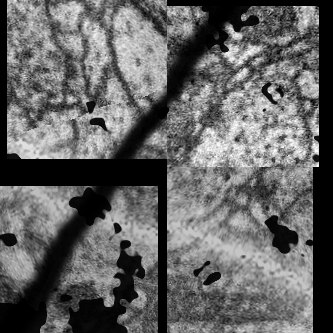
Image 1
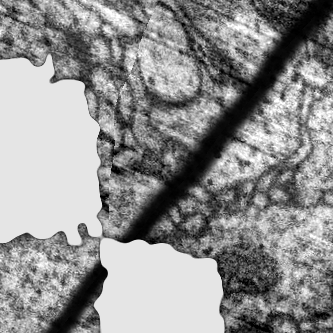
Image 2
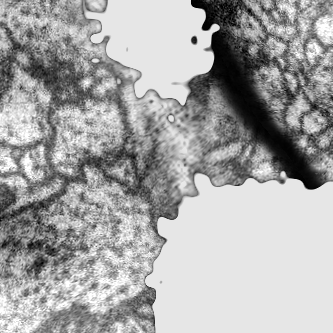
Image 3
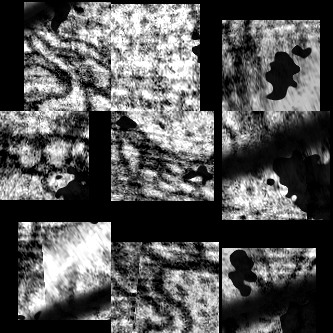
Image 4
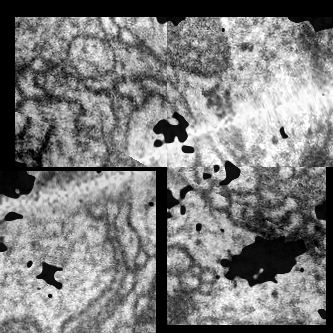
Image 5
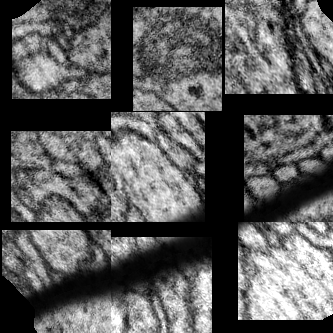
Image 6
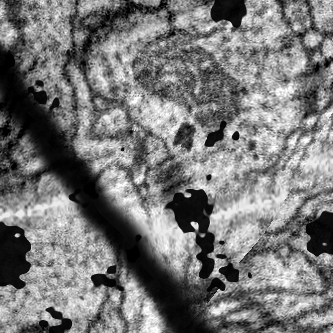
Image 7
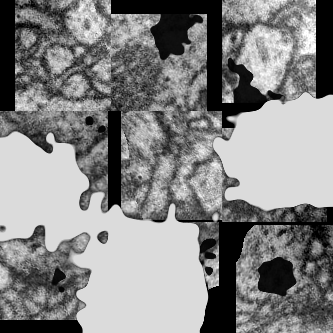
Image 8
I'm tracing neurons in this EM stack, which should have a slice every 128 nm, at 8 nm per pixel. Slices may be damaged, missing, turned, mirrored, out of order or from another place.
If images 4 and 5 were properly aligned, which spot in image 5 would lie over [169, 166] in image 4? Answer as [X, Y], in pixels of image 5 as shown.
[140, 273]

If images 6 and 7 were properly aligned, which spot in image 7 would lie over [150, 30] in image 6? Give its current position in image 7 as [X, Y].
[154, 36]

